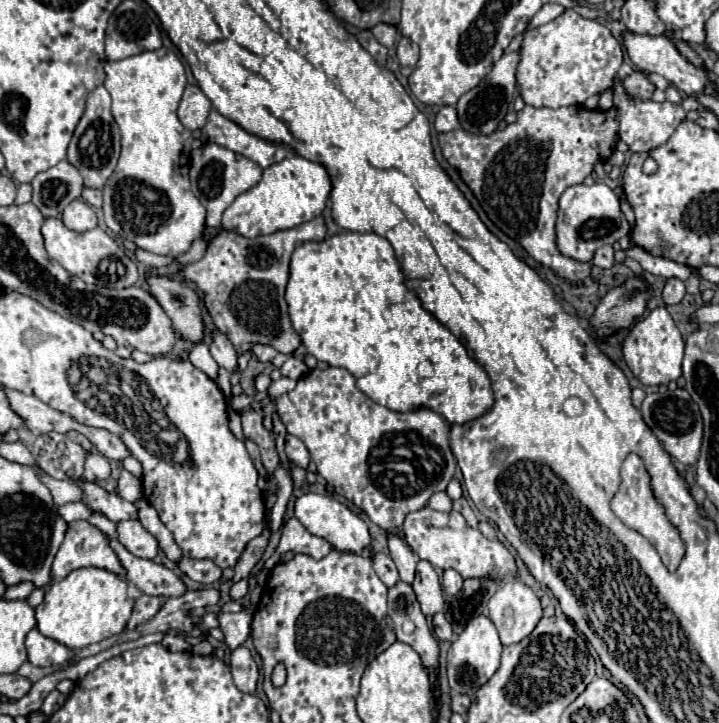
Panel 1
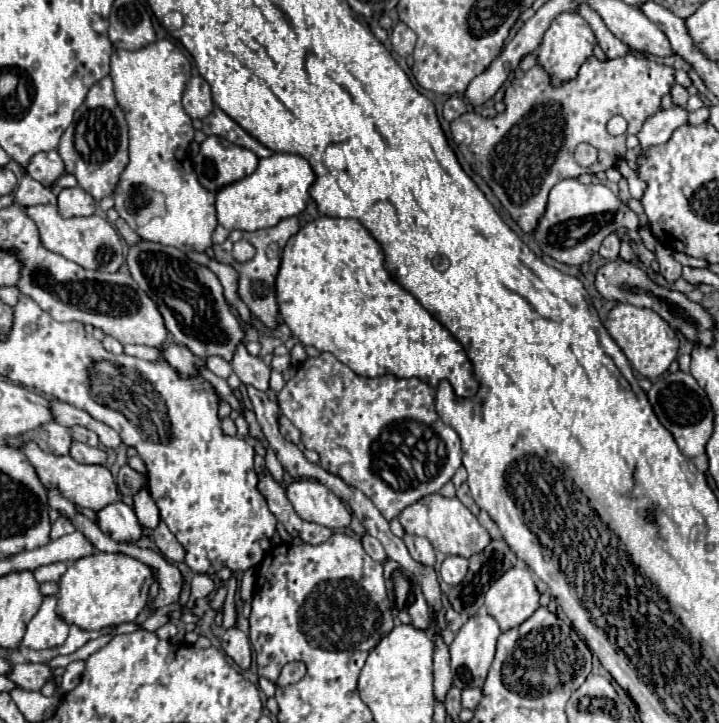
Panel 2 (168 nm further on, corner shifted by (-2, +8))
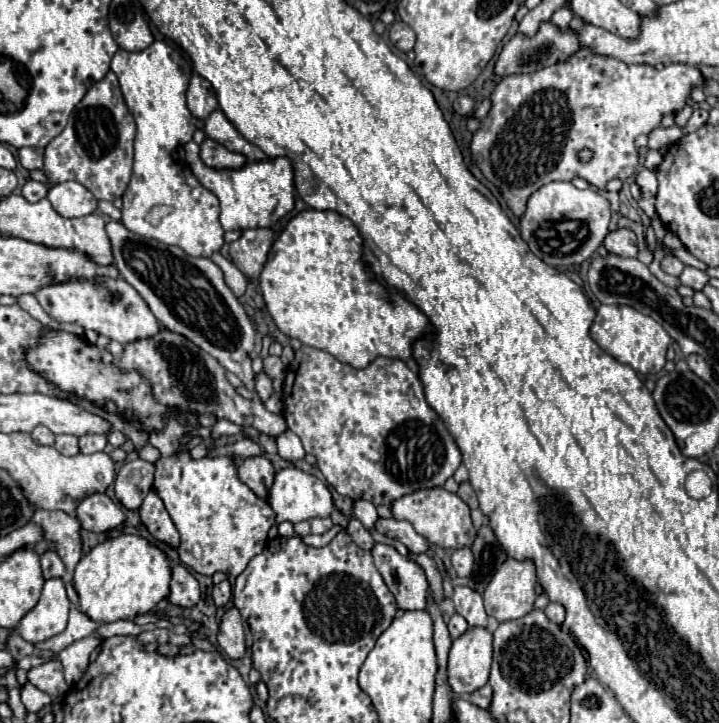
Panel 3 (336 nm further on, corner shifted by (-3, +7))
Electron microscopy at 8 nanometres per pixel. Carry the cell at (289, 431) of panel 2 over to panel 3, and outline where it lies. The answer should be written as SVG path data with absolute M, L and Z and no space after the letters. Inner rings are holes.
M165 327L157 335L139 339L123 345L123 351L113 359L121 371L137 371L151 385L151 395L157 403L173 407L185 413L213 415L217 419L227 419L239 427L255 427L257 431L279 437L287 425L281 415L269 413L261 401L249 401L237 393L237 389L227 381L225 367L205 351L201 351L187 337L173 333Z

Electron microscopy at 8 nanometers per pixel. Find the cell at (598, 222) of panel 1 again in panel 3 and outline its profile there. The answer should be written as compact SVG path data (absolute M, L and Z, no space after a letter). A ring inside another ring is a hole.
M547 183L527 201L527 211L519 219L519 235L529 249L553 267L579 265L599 249L609 233L609 201L591 189L577 189L571 183Z

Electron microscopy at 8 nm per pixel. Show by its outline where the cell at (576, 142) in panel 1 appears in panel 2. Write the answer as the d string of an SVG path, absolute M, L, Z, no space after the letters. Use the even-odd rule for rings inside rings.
M632 54L606 62L590 58L578 74L574 82L554 90L546 72L534 66L508 86L504 96L506 110L502 114L484 118L482 114L466 112L450 124L452 138L468 164L484 178L504 210L526 234L534 234L538 228L554 184L586 172L606 172L624 158L626 136L642 128L642 122L660 108L662 96L674 84L674 68ZM616 114L628 122L628 130L622 136L610 136L606 130L608 120ZM582 142L598 150L596 164L588 168L578 166L574 160L574 150Z

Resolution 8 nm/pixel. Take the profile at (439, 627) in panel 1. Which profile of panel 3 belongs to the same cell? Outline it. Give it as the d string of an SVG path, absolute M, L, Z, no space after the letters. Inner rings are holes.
M455 613L451 619L449 619L449 623L447 623L447 627L449 627L449 633L451 633L451 639L457 639L459 635L463 635L467 629L469 629L469 625L467 625L467 621L459 615L459 613Z

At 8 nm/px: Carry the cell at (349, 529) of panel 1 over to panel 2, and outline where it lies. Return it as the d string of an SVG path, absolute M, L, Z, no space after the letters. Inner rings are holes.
M316 480L292 482L286 488L286 496L292 502L296 514L306 522L314 522L330 530L348 528L352 522L348 506Z

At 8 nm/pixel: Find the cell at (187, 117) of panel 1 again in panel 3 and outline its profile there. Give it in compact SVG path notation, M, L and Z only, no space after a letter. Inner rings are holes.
M199 75L191 77L189 89L187 89L187 107L199 119L205 119L211 111L215 111L219 107L215 89L207 79L203 79Z

